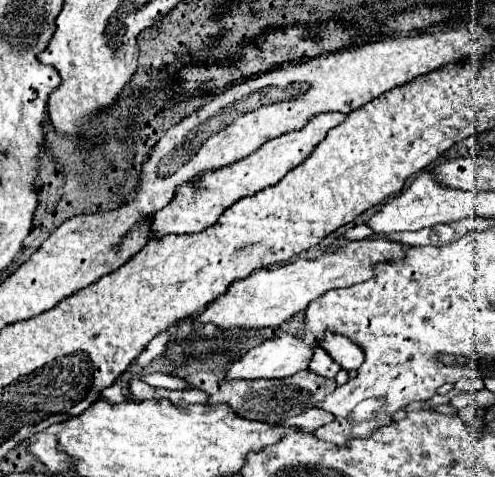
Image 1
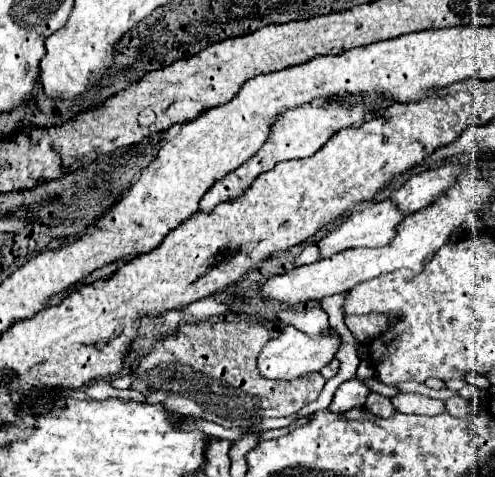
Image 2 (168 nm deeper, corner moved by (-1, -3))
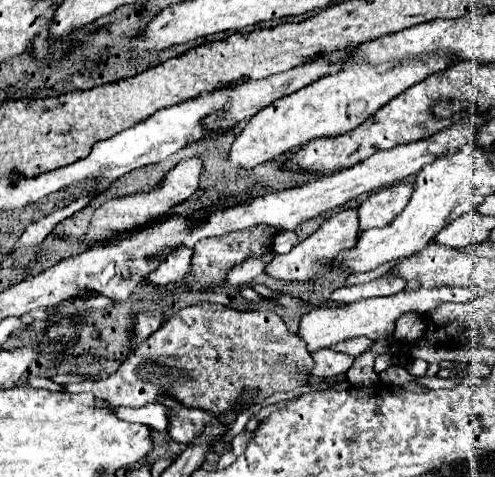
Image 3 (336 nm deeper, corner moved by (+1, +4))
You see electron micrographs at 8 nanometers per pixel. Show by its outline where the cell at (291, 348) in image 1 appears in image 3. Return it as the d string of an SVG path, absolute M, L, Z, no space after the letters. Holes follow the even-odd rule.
M420 287L418 291L400 291L400 293L390 295L390 297L356 301L356 303L350 303L348 307L342 307L342 309L314 309L314 311L302 315L296 335L306 343L306 349L310 353L334 347L340 341L360 337L360 335L366 335L374 341L380 341L380 339L388 339L394 333L394 323L402 313L408 313L408 311L428 313L430 309L434 309L434 305L438 305L438 301L466 303L468 301L466 287L436 287L436 289Z

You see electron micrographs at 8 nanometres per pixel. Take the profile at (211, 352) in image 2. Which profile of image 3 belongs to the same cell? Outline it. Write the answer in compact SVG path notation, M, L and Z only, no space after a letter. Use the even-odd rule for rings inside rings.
M196 303L174 313L158 331L150 335L150 339L142 341L136 351L120 365L120 369L106 377L106 381L84 381L70 383L66 391L70 393L94 393L98 401L106 401L114 407L144 407L148 403L158 403L160 397L172 397L190 409L202 409L214 415L230 415L234 407L242 399L244 391L250 391L246 399L240 401L244 407L262 405L274 393L286 393L298 387L308 385L312 377L314 359L306 351L306 345L288 331L284 321L274 311L236 311L218 303Z

